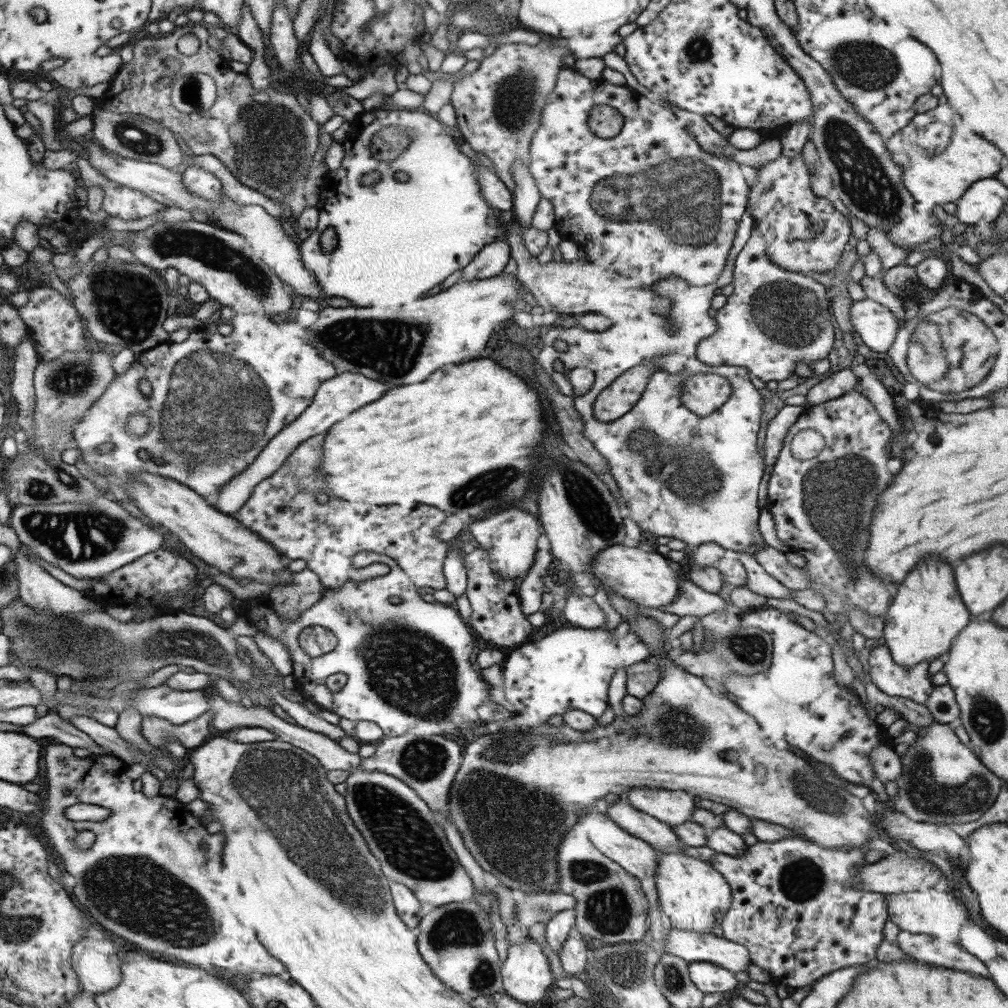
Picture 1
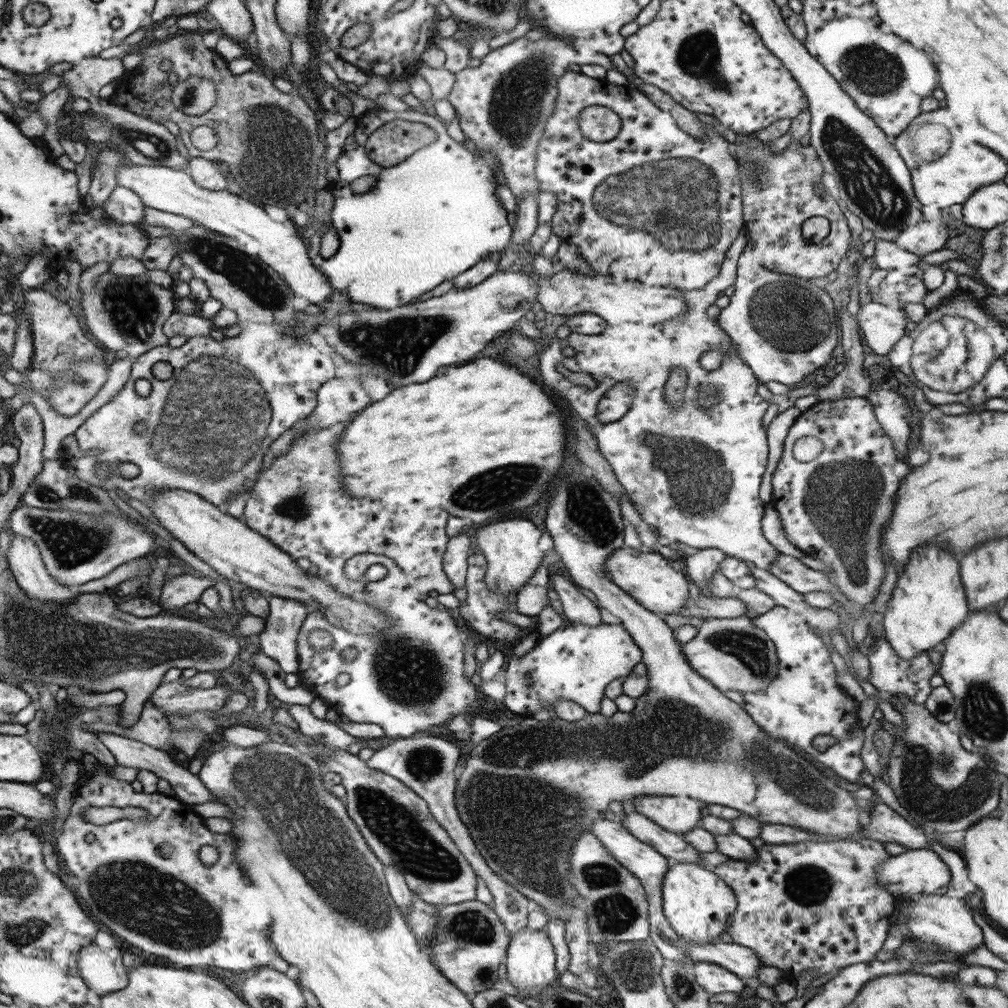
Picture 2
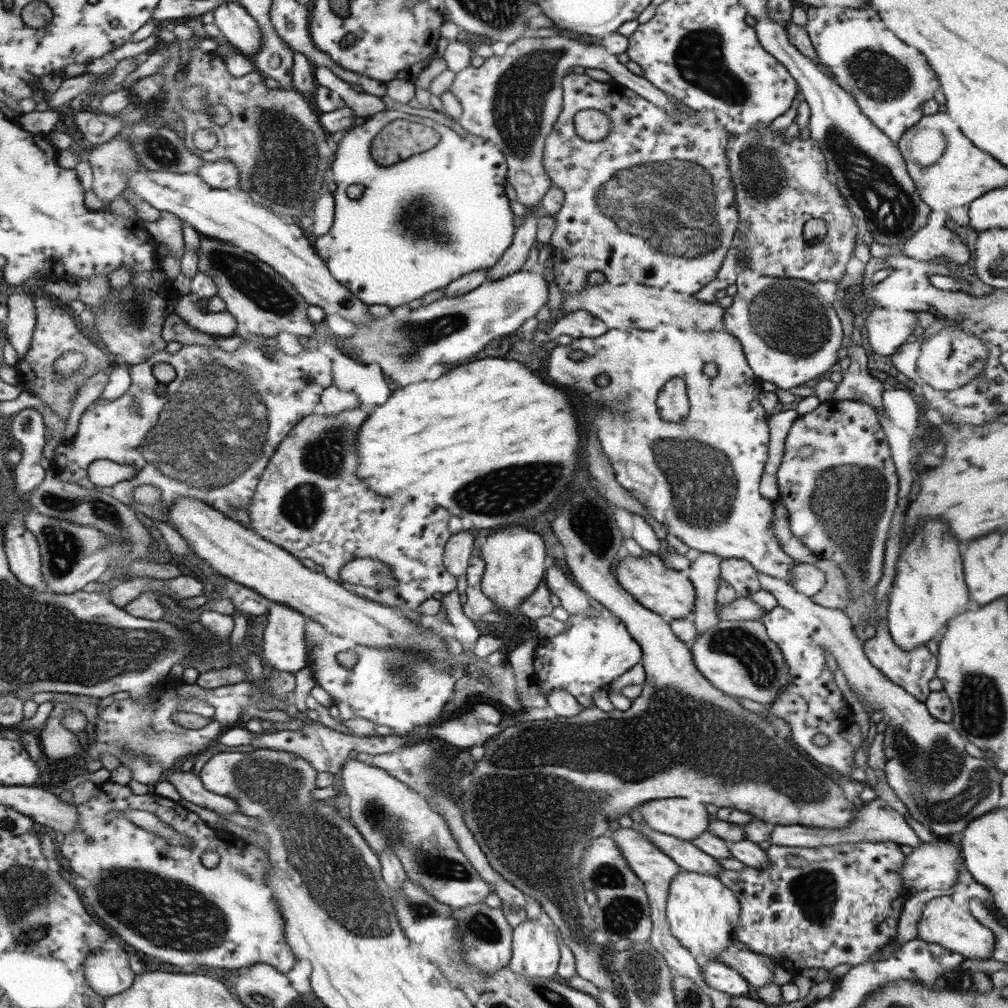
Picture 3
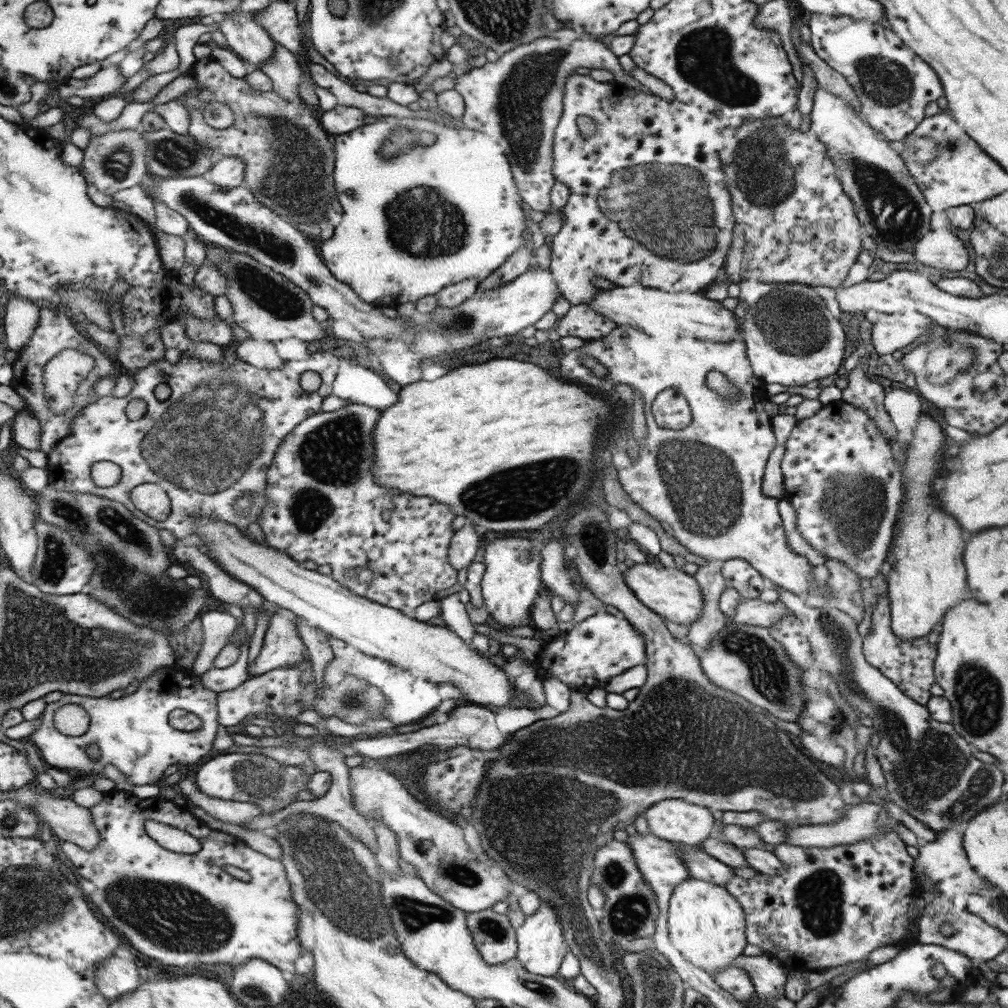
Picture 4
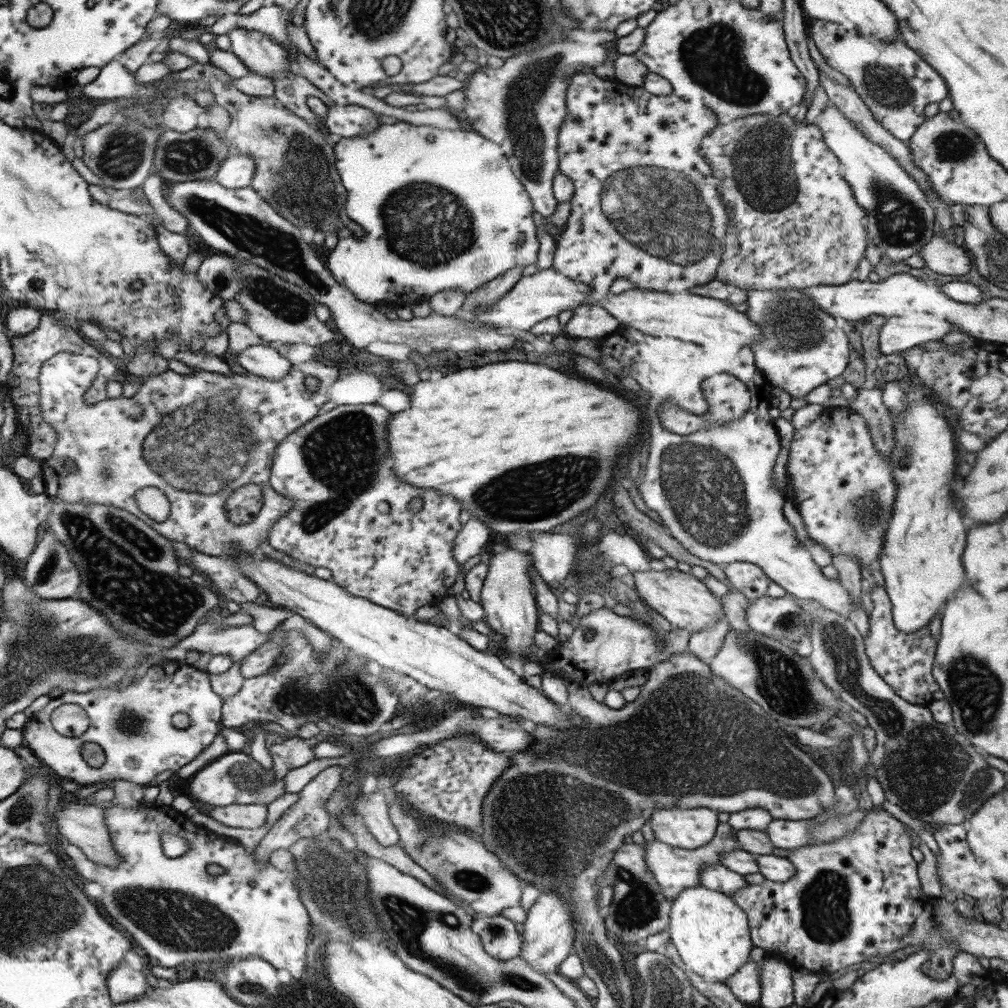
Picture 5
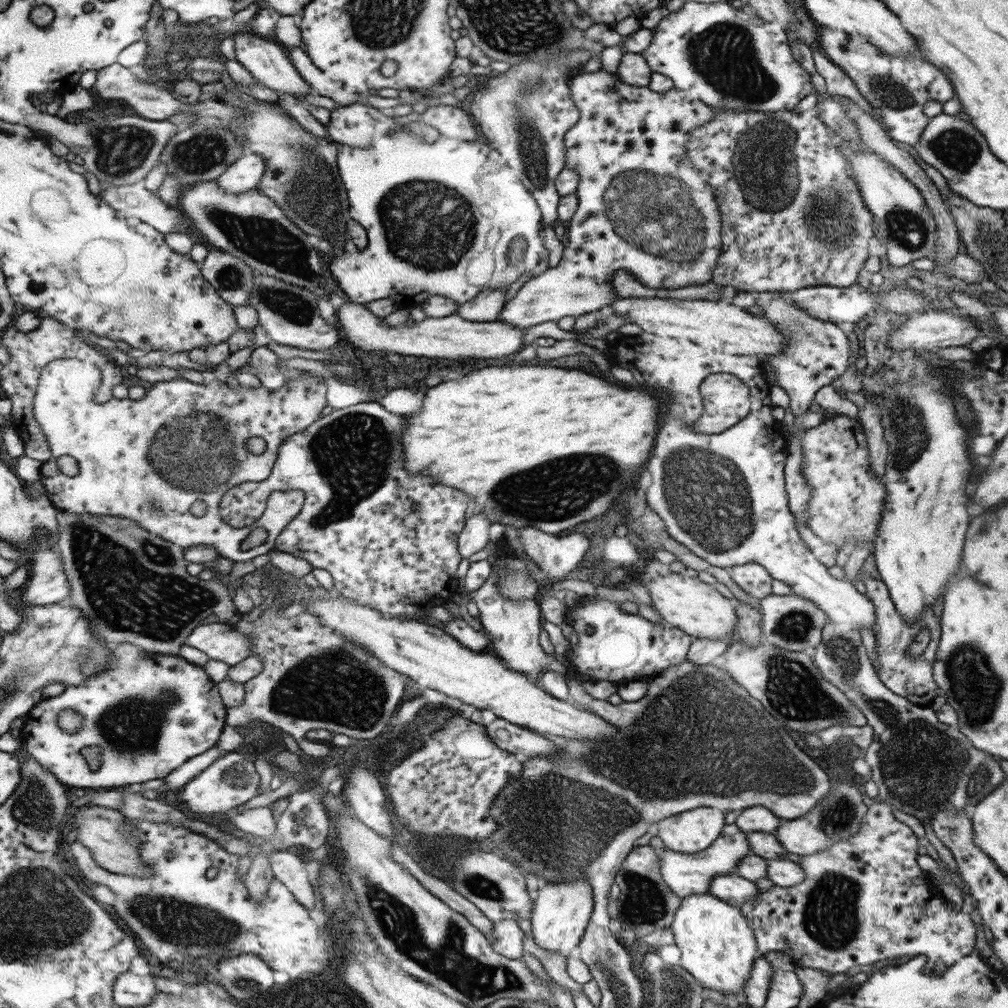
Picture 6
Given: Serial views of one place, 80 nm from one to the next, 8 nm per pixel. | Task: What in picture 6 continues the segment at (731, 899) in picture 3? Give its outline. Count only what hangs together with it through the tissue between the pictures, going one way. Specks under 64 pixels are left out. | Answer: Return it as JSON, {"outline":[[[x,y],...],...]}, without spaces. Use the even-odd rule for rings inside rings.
{"outline":[[[708,892],[683,897],[670,924],[674,944],[680,950],[680,967],[699,984],[740,998],[755,960],[755,952],[758,952],[746,919],[739,908]]]}

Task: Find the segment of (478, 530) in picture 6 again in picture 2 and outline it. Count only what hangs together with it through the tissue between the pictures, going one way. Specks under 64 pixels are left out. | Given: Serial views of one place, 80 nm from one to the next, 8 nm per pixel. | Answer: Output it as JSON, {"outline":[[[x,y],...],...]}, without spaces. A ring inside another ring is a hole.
{"outline":[[[462,533],[448,539],[442,556],[442,569],[447,580],[456,588],[464,586],[466,577],[466,558],[469,554],[469,538]]]}

